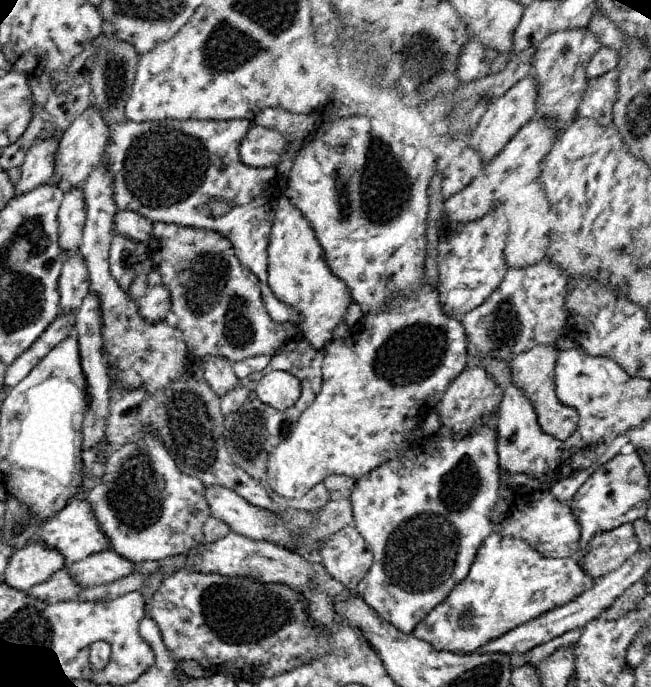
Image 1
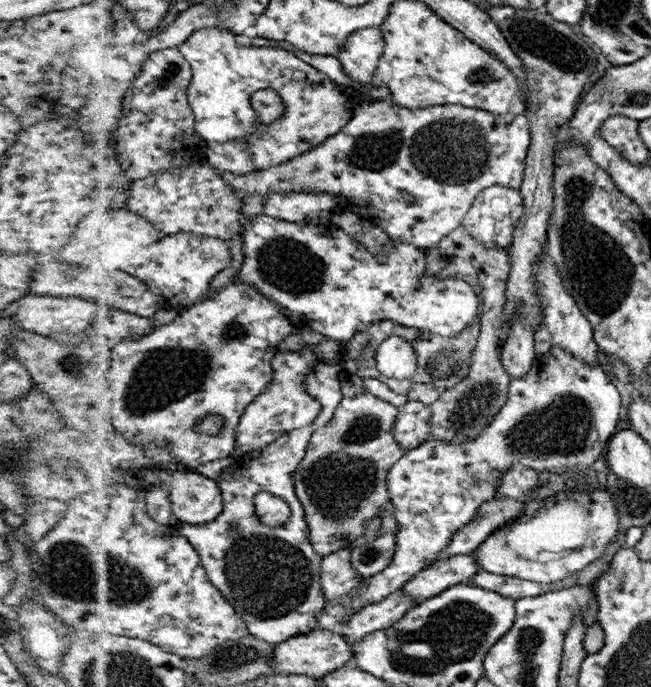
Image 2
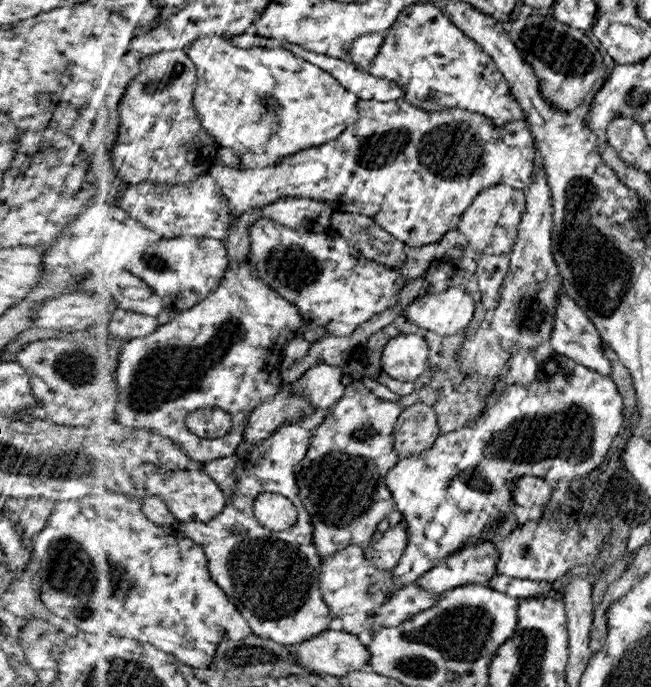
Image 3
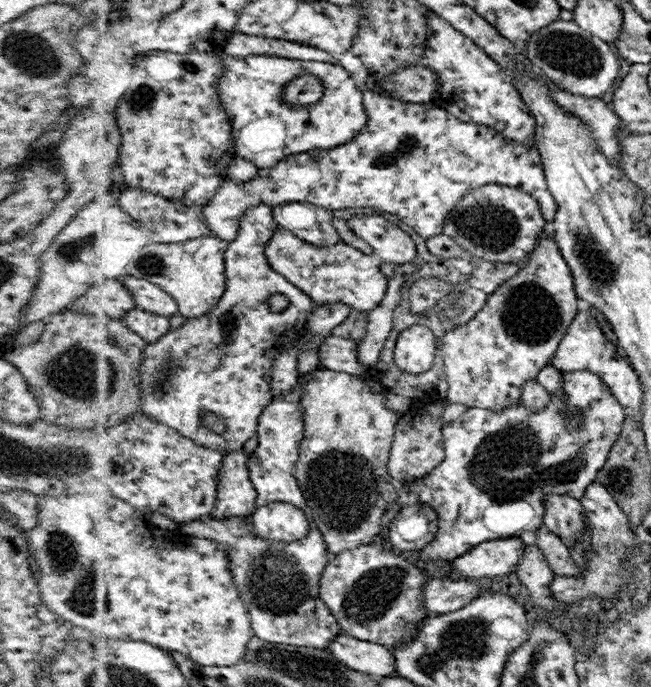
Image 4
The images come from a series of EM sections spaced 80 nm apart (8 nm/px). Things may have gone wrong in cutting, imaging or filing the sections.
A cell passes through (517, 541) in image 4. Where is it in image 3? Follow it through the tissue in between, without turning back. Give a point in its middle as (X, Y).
(478, 564)

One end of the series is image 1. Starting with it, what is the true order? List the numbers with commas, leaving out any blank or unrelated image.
1, 2, 3, 4

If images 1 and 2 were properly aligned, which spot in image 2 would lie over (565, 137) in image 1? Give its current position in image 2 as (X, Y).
(22, 254)

